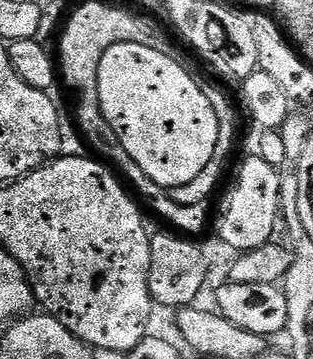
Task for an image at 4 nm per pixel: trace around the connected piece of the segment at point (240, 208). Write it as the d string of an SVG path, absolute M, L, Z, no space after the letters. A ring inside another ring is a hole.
M253 156L240 166L236 174L236 183L228 194L228 203L224 206L224 215L220 218L220 238L232 249L243 252L262 248L273 241L276 224L281 221L280 178L281 171L271 166L264 158Z

